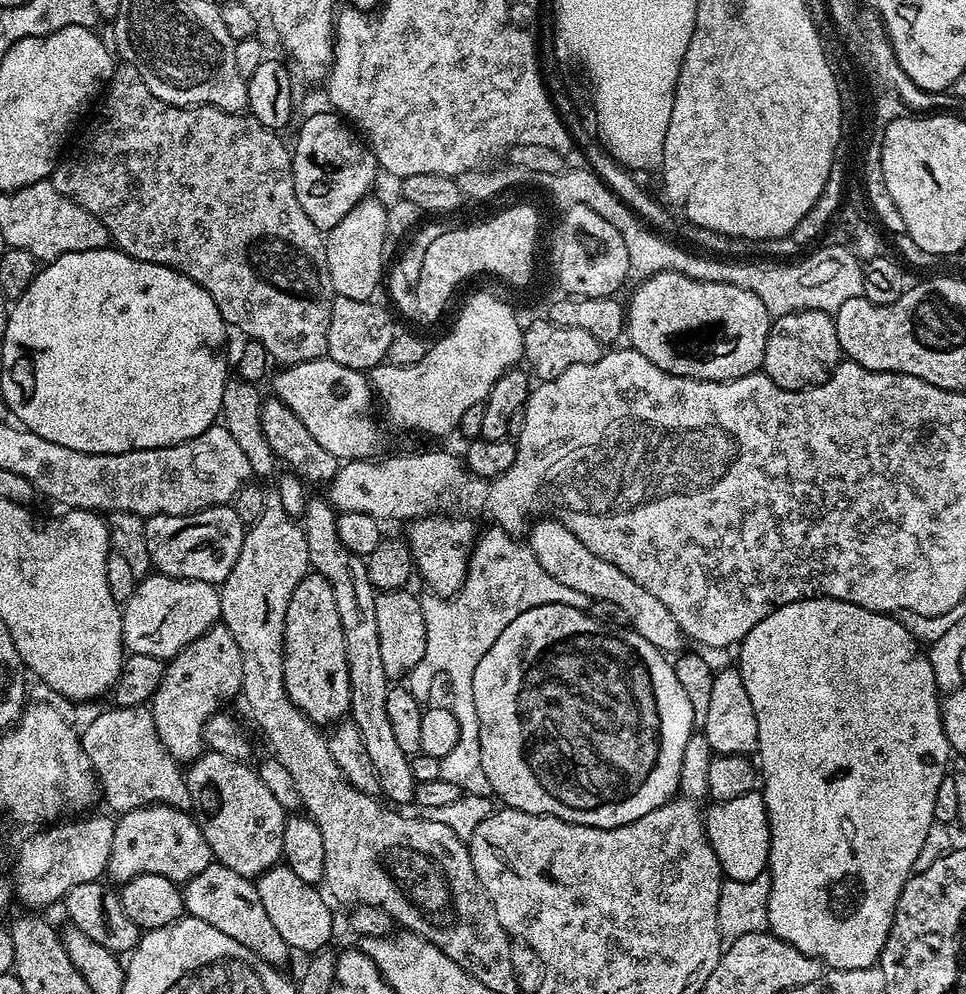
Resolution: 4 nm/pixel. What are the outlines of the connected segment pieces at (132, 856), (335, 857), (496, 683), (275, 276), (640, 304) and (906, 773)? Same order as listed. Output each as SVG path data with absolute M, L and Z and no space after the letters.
M153 804L123 813L115 826L108 844L106 876L109 881L117 880L117 885L123 886L142 874L158 874L167 880L186 882L214 863L200 825L188 812Z
M275 490L269 491L266 495L266 510L262 510L262 518L258 518L258 522L251 525L245 531L244 541L242 542L242 550L238 554L238 562L234 562L234 570L230 570L230 574L225 578L223 584L219 585L220 589L220 620L230 630L230 634L234 638L234 642L238 642L238 646L242 650L242 686L240 687L242 693L242 700L248 703L248 712L252 715L252 720L258 727L264 731L265 736L268 738L269 744L276 752L280 763L286 766L286 770L290 770L290 778L294 778L294 786L298 790L298 794L304 803L303 811L312 817L312 820L318 826L318 830L322 830L322 842L326 842L326 870L324 871L324 880L328 884L327 891L340 901L344 897L344 892L348 892L348 896L360 896L360 876L364 876L364 872L380 872L380 876L384 876L384 880L376 880L376 884L380 884L380 888L376 888L376 892L384 892L384 888L388 888L388 880L392 880L388 874L384 874L384 864L386 868L394 868L394 876L404 878L408 876L408 880L412 880L414 872L422 872L422 880L426 880L430 886L426 886L428 896L432 896L432 884L444 884L442 878L446 874L446 882L452 884L462 884L464 892L472 892L472 888L466 882L474 882L478 880L478 874L474 874L474 862L470 862L470 854L468 853L467 843L461 837L454 834L454 830L450 830L450 826L442 826L442 822L430 822L424 819L423 815L416 814L416 816L403 816L403 811L393 810L391 807L383 808L379 803L381 802L377 797L367 796L359 792L357 788L352 788L350 782L346 780L342 774L342 770L338 770L338 766L334 762L334 758L330 758L330 750L328 749L328 742L325 733L321 731L317 725L313 724L311 720L307 720L305 716L300 713L294 706L294 702L288 696L288 691L284 685L284 631L286 630L286 606L290 606L290 594L294 590L294 586L298 586L298 582L302 582L302 578L307 576L310 571L308 562L308 547L306 546L306 534L303 527L294 519L290 514L286 514L286 510L282 508L280 495Z
M565 604L534 606L530 610L526 610L526 614L518 614L518 618L514 618L514 622L510 622L510 626L506 626L506 630L502 630L502 634L498 634L498 642L494 642L494 646L490 646L490 650L486 650L486 658L482 658L482 662L478 662L478 670L474 670L474 706L476 707L478 722L480 723L482 770L486 770L486 778L490 778L490 786L495 799L497 801L500 799L499 803L501 805L517 808L530 814L562 818L567 824L585 824L591 828L617 828L642 818L642 814L650 814L650 810L658 810L658 806L668 803L669 800L677 795L680 787L680 771L682 770L682 750L686 750L686 742L691 738L694 731L694 710L690 710L690 702L686 698L686 690L682 690L682 686L678 682L678 674L673 661L665 653L659 652L646 638L642 638L642 634L632 631L631 627L613 628L609 625L601 624L587 611L580 608L571 608Z
M131 62L117 63L112 79L106 85L104 105L100 108L100 117L89 126L80 140L80 145L72 153L65 155L57 163L51 174L50 182L58 194L70 198L78 206L82 206L90 214L97 216L108 228L108 235L115 247L127 256L138 258L142 262L154 262L173 268L183 276L188 276L202 290L214 298L218 310L222 314L225 325L241 328L249 341L262 341L269 357L288 356L289 365L301 364L303 360L319 360L328 351L328 335L330 334L330 310L334 293L330 282L330 266L326 262L326 236L321 229L310 222L302 202L298 202L298 194L294 194L294 178L292 177L292 152L279 140L273 129L262 126L250 114L244 112L227 112L215 108L213 104L197 104L195 108L179 108L176 104L162 102L162 98L154 98L142 78L139 68Z
M659 272L641 279L637 284L640 285L637 286L632 301L627 301L626 304L626 336L627 339L632 339L629 340L631 347L635 348L638 354L642 354L642 358L650 358L650 362L654 362L654 366L658 366L658 370L666 370L670 374L685 376L691 380L722 382L723 380L737 380L763 369L768 330L772 327L773 317L768 315L766 306L762 306L762 298L758 298L758 294L750 294L750 290L742 290L742 286L710 282L709 280L695 280L686 274L678 274L677 272Z
M827 598L790 602L774 610L762 618L762 622L758 622L750 634L744 636L738 645L738 651L742 682L746 682L746 694L750 694L754 718L758 718L758 772L762 777L762 795L768 811L770 830L766 869L770 882L768 928L773 936L794 946L802 954L820 961L821 965L829 969L871 968L879 961L886 946L898 898L908 877L913 873L912 867L922 851L922 842L926 842L926 834L930 834L930 826L934 823L934 797L938 795L938 786L942 786L950 768L950 749L940 717L942 696L936 685L934 670L931 669L921 642L912 636L910 630L906 630L906 626L895 615L866 610L845 600Z

